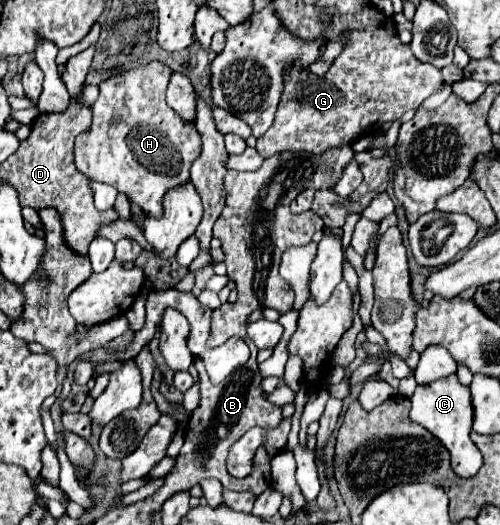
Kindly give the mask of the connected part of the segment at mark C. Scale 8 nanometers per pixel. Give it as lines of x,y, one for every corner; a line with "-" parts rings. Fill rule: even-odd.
448,375
444,379
432,381
428,385
418,385
414,395
410,397
410,403
412,403
410,417
418,425
428,429
434,437
438,437
442,441
442,445
450,451
452,469
460,477
472,477
482,465
482,455
480,455
478,447
472,443
472,439
470,439
472,413
474,413
472,401
470,401
470,387
462,385
458,381
458,375

